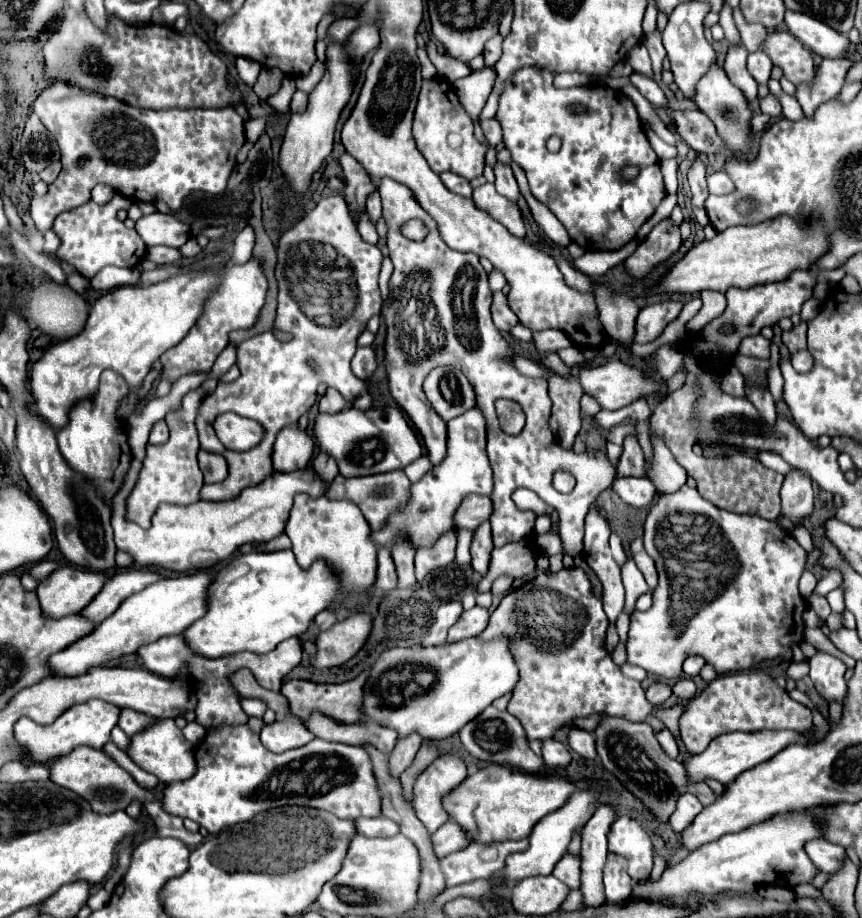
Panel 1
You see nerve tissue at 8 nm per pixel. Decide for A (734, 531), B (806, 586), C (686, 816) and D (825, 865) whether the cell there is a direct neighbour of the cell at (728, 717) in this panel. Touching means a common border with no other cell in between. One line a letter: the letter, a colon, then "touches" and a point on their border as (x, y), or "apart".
A: touches (736, 672)
B: apart
C: apart
D: apart

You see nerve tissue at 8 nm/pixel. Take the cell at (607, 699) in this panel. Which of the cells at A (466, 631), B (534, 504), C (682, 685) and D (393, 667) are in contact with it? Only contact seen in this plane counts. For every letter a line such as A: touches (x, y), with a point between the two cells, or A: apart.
A: touches (487, 624)
B: apart
C: apart
D: touches (509, 651)

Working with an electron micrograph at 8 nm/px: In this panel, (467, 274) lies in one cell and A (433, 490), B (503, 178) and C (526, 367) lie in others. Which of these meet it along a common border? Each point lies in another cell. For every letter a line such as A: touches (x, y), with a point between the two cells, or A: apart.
A: touches (486, 447)
B: apart
C: touches (520, 371)

